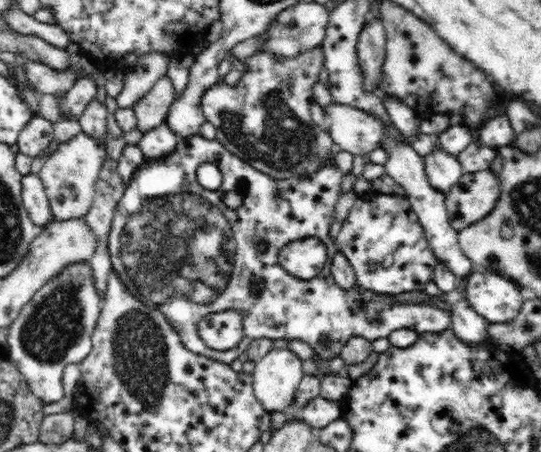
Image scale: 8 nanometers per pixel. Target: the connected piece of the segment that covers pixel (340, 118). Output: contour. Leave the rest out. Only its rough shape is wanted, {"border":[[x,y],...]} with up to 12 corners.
{"border":[[329,104],[329,135],[339,149],[363,156],[380,147],[377,117]]}

